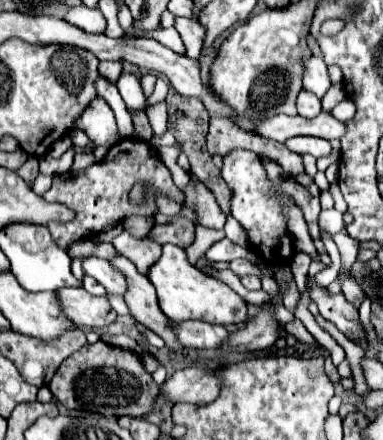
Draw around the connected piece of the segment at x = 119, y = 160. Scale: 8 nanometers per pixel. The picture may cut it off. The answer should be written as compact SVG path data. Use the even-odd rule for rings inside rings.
M125 138L117 144L113 144L101 162L95 162L93 166L89 166L85 170L53 176L53 186L43 194L43 200L59 202L75 212L75 218L71 222L49 222L49 230L51 230L53 238L57 240L57 244L61 244L61 248L67 248L75 240L93 238L103 230L103 226L107 222L123 220L125 216L131 216L131 214L155 216L157 206L153 200L147 198L143 204L133 204L129 200L129 192L135 186L135 182L147 182L155 190L161 190L163 194L171 196L179 204L183 204L183 192L173 184L171 174L165 168L165 164L161 162L161 158L157 162L155 148L149 142L141 144L141 140L133 140L133 138L131 140Z

